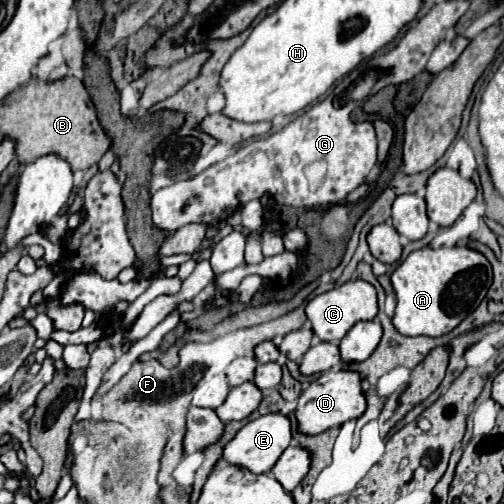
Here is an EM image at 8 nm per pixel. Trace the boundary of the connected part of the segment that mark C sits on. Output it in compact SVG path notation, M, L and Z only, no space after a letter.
M348 280L342 286L336 286L324 294L314 296L306 304L306 316L312 322L312 330L320 340L340 342L346 332L360 320L374 320L378 314L378 296L376 288L366 280Z

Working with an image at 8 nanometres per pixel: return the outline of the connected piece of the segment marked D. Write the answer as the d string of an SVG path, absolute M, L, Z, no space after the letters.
M328 370L322 372L298 398L296 418L298 430L304 434L320 434L328 428L342 426L346 420L362 416L366 410L366 396L358 372L352 370Z

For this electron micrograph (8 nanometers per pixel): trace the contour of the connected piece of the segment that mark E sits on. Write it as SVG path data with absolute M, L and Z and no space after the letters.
M276 412L276 414L266 414L260 416L252 422L248 422L236 436L234 440L224 448L224 456L222 460L226 464L236 464L242 468L252 470L254 474L270 474L276 460L282 456L284 448L290 446L290 420L288 416Z

